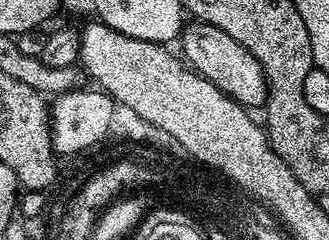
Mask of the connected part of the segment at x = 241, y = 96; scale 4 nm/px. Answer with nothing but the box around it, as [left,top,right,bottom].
[180,23,268,111]

